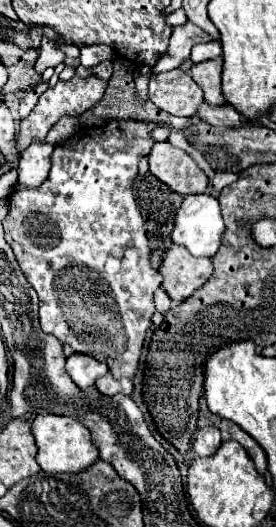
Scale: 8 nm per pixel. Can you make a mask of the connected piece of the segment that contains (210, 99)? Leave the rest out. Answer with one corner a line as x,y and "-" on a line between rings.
221,56
193,64
189,74
193,76
193,80
199,84
199,88
205,94
205,102
219,106
219,104
227,104
223,100
221,94
221,68
223,68
223,60

